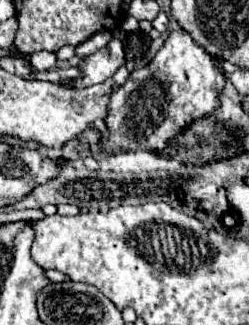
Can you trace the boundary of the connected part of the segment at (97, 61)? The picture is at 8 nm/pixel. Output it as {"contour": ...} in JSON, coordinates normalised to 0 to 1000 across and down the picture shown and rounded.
{"contour":[[[446,120],[430,145],[398,151],[373,169],[349,169],[325,182],[309,200],[325,218],[317,243],[261,243],[245,262],[285,268],[285,274],[341,274],[390,255],[414,255],[430,237],[446,237],[486,200],[502,194],[502,163],[494,163],[494,132],[478,120]]]}

